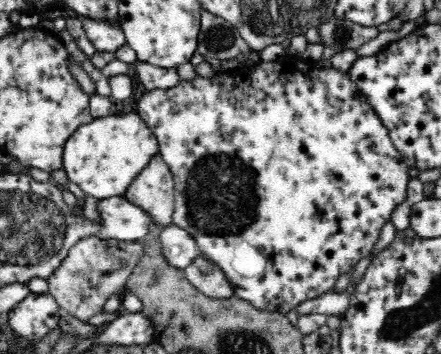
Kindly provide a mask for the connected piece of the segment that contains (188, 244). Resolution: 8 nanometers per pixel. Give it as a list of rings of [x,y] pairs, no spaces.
[[[177,225],[165,226],[159,239],[165,261],[175,269],[184,272],[200,256],[194,238]]]

